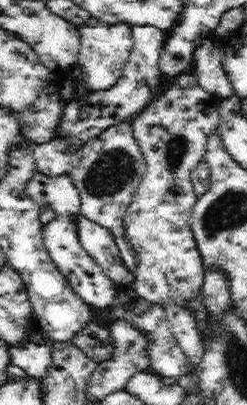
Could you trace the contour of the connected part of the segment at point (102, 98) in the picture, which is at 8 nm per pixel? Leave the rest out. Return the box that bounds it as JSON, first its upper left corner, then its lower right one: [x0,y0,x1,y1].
[55,26,165,151]

